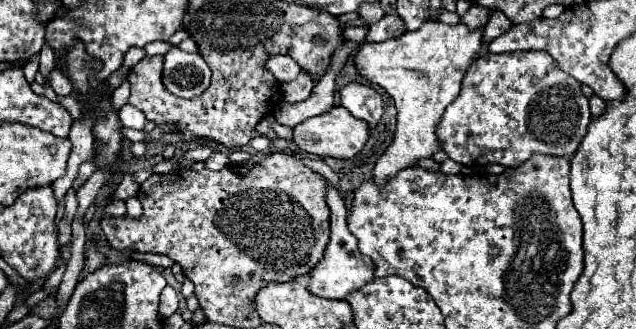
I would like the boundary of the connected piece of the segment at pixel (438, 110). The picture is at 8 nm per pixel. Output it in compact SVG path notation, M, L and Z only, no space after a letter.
M427 20L415 32L405 32L399 38L385 42L365 42L359 48L355 56L357 70L369 82L385 88L397 106L393 142L379 156L373 168L373 180L379 188L385 188L385 184L403 168L417 166L421 158L433 158L433 154L443 150L441 140L437 138L437 124L441 122L445 108L459 96L465 72L479 58L483 32L485 26L469 30L463 22L449 26L439 20Z

